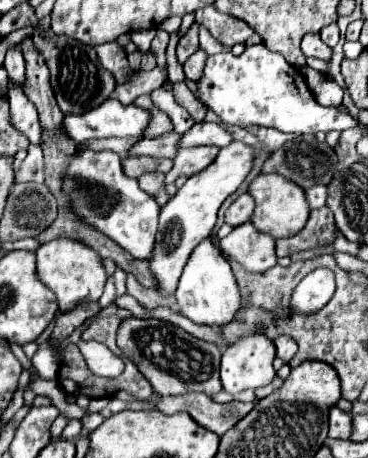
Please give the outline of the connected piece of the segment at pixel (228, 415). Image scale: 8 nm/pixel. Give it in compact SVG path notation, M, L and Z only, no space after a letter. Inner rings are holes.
M194 393L194 395L182 395L178 399L160 399L156 403L156 409L162 413L178 413L186 411L190 417L200 423L202 427L224 435L230 427L234 427L242 417L246 417L252 411L254 403L216 403L208 395Z

